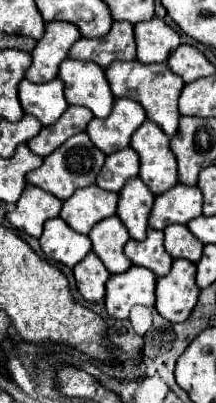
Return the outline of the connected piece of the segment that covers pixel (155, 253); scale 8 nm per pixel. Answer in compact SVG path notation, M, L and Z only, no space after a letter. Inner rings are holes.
M147 229L145 241L129 239L125 245L125 255L131 259L133 265L141 265L151 269L157 277L163 277L173 263L173 257L163 247L163 231Z

